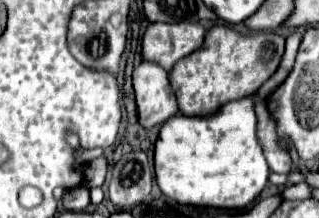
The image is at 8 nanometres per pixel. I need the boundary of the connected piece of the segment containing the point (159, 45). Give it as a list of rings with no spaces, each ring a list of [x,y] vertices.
[[[155,22],[143,34],[143,58],[161,64],[169,72],[181,58],[199,50],[203,38],[205,28],[199,22]]]

